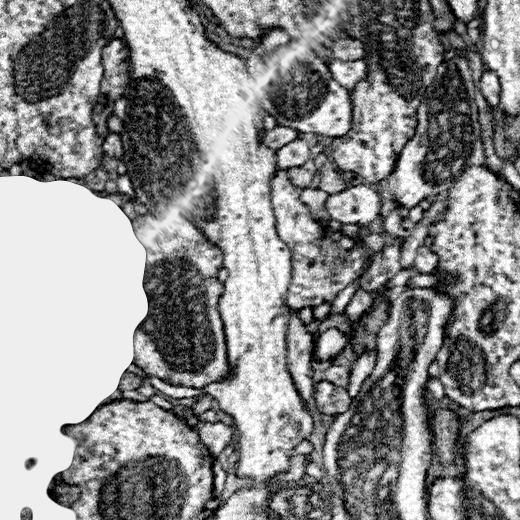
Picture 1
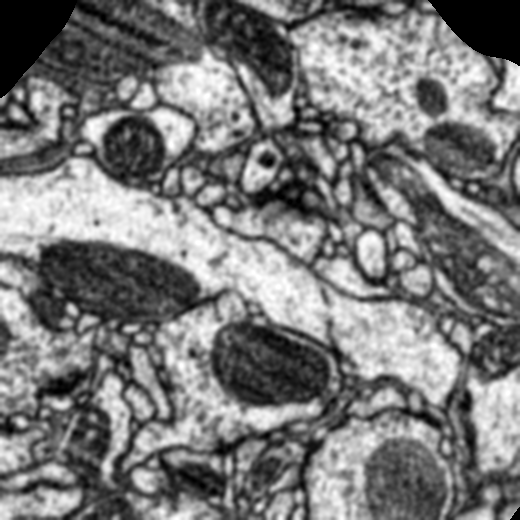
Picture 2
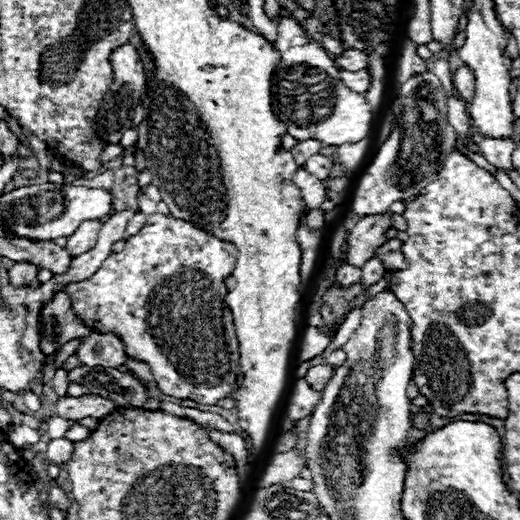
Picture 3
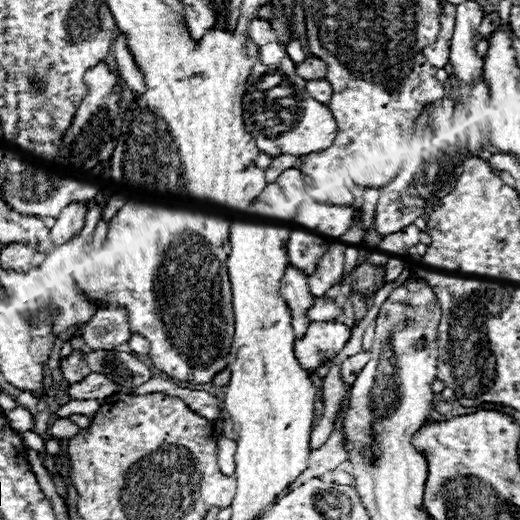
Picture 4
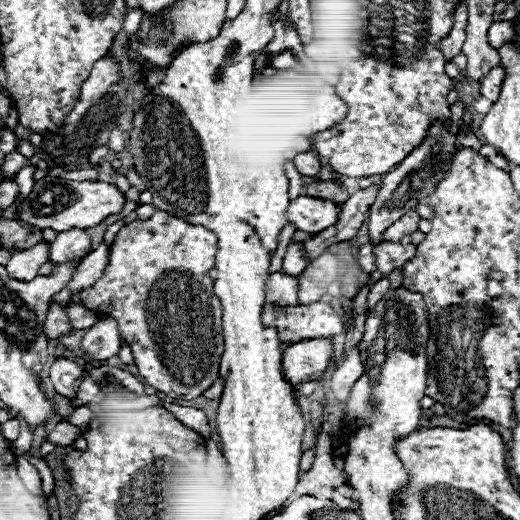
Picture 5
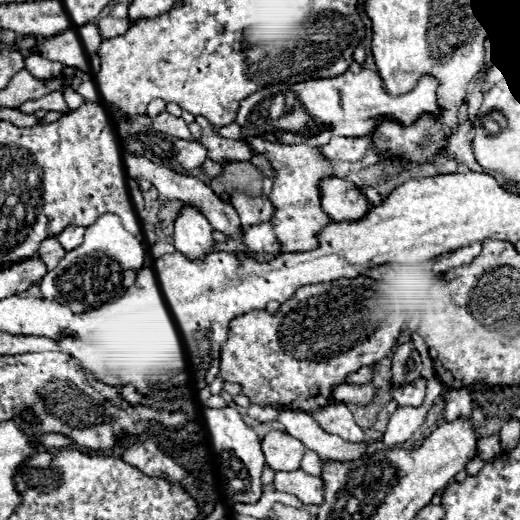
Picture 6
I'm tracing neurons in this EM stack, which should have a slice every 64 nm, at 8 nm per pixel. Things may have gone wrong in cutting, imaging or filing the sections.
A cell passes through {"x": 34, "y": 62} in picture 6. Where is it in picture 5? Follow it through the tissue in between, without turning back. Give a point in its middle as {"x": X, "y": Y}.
{"x": 491, "y": 87}

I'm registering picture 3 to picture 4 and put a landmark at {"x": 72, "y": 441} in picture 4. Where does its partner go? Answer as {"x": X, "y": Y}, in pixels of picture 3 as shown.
{"x": 74, "y": 456}

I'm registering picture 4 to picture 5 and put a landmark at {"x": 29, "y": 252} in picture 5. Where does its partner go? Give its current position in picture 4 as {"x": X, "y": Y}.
{"x": 26, "y": 239}

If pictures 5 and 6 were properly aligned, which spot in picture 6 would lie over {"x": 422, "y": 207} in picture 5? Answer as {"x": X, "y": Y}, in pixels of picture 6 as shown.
{"x": 158, "y": 119}

